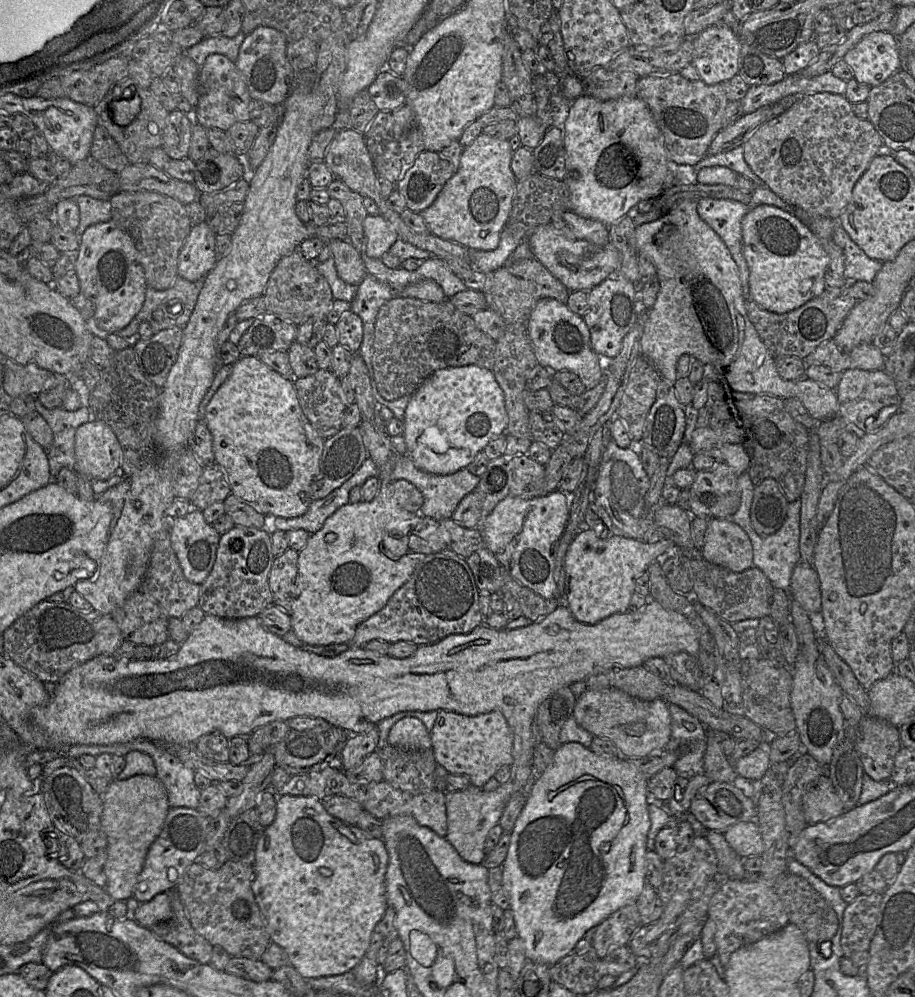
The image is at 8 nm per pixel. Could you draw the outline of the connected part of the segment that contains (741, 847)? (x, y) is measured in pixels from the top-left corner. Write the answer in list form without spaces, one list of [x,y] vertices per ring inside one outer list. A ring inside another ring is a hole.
[[[756,820],[733,824],[723,835],[740,857],[759,856],[763,851],[763,840]]]

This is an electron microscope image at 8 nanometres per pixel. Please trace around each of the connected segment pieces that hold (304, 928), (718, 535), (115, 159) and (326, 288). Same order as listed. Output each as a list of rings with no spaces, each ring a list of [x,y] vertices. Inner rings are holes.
[[[278,796],[275,819],[269,826],[265,827],[256,845],[255,861],[253,863],[254,879],[251,888],[265,919],[271,941],[285,950],[288,954],[290,965],[303,978],[310,979],[341,975],[354,969],[360,963],[370,945],[375,927],[382,919],[389,905],[386,898],[385,884],[388,863],[389,855],[383,839],[373,838],[362,831],[357,825],[345,824],[331,816],[327,813],[322,801],[319,799],[310,796]]]
[[[710,518],[707,523],[701,557],[732,572],[753,566],[753,550],[744,530],[730,519]]]
[[[97,126],[94,131],[90,156],[105,168],[117,173],[129,164],[117,142],[101,126]]]
[[[299,247],[291,254],[283,257],[273,269],[264,291],[266,310],[274,313],[279,317],[293,322],[295,325],[300,325],[308,318],[316,316],[326,318],[326,315],[332,308],[333,295],[327,280],[318,272],[314,262],[303,257]]]

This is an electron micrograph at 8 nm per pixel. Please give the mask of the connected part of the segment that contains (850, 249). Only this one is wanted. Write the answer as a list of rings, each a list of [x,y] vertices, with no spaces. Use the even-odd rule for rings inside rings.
[[[839,221],[835,222],[833,239],[843,250],[845,256],[845,278],[847,281],[872,283],[884,263],[868,257],[851,239]]]

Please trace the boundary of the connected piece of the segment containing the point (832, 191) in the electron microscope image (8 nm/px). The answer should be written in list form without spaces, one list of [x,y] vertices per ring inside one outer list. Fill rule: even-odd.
[[[827,92],[800,97],[784,113],[759,126],[743,146],[747,164],[762,179],[764,185],[780,198],[812,216],[837,220],[849,204],[855,184],[871,161],[888,151],[873,124],[869,120],[858,118],[853,105],[844,95]]]

